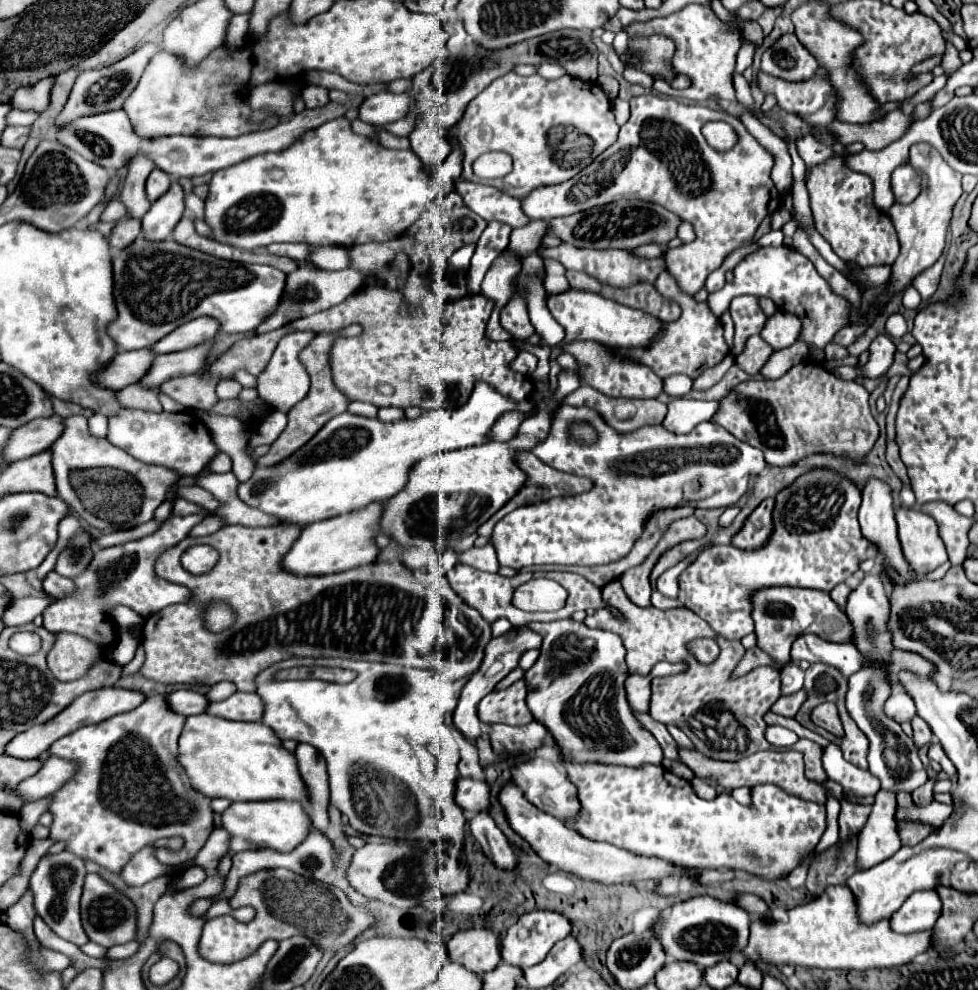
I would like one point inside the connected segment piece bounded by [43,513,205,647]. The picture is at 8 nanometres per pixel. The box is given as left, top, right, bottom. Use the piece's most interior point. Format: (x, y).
(99, 588)

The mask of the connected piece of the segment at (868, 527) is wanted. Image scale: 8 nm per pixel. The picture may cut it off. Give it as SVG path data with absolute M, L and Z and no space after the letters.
M869 477L867 485L863 487L863 503L861 503L861 509L859 509L859 523L861 523L861 531L863 535L873 541L877 547L879 547L879 553L885 561L885 565L889 567L895 567L905 579L909 577L917 577L911 573L905 557L901 555L901 545L899 545L899 539L897 539L897 523L895 523L895 503L893 503L893 495L891 495L891 487L877 479L877 477Z

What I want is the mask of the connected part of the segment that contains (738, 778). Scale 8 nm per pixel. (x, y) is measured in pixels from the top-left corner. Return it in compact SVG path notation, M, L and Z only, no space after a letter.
M679 749L679 755L681 755L681 761L693 769L693 773L701 779L711 779L715 781L717 785L733 791L737 787L753 787L753 785L763 785L763 783L773 783L781 789L785 789L787 793L791 795L797 795L797 797L803 797L807 801L817 801L821 805L827 803L827 787L819 785L819 783L813 783L805 777L803 773L803 753L799 751L759 751L751 757L745 757L737 763L727 763L727 761L715 761L715 759L709 759L705 755L701 755L699 751L695 749Z

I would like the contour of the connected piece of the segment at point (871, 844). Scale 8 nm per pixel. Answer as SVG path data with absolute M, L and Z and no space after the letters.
M879 791L871 815L861 829L857 849L857 869L869 869L889 859L901 849L901 841L895 829L895 793Z

